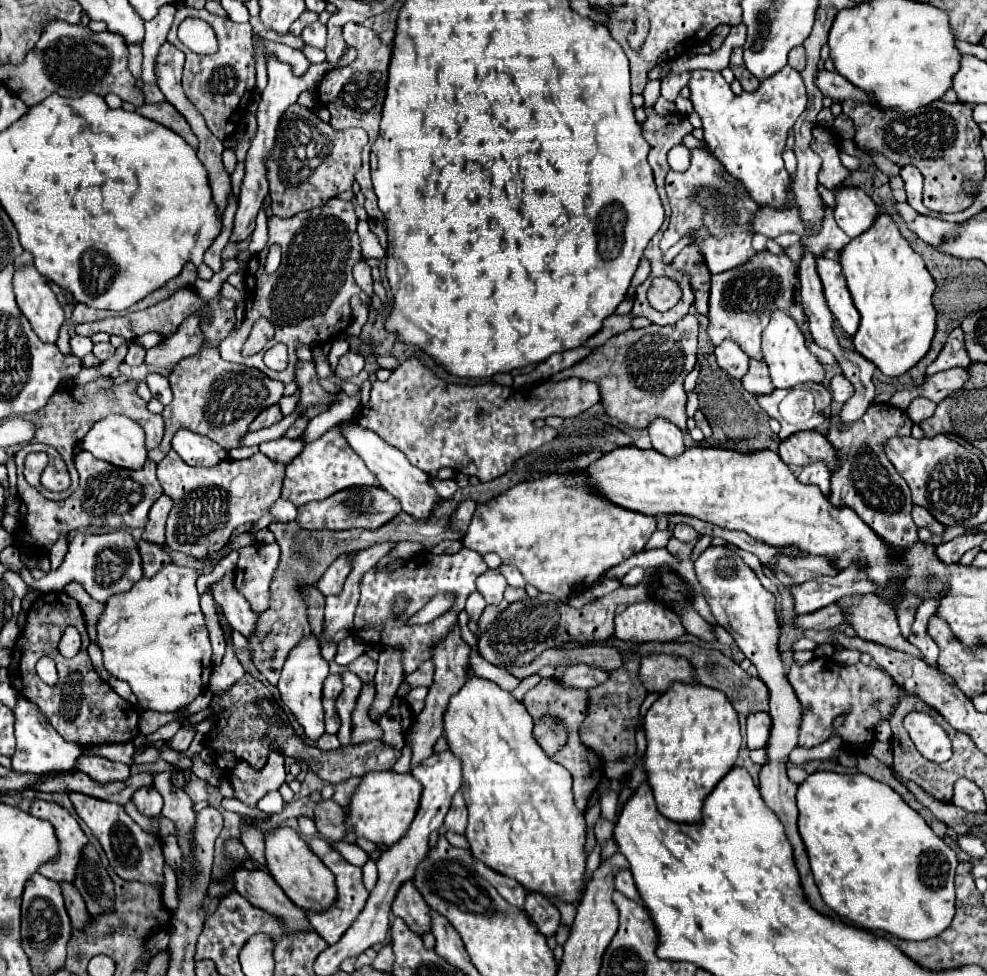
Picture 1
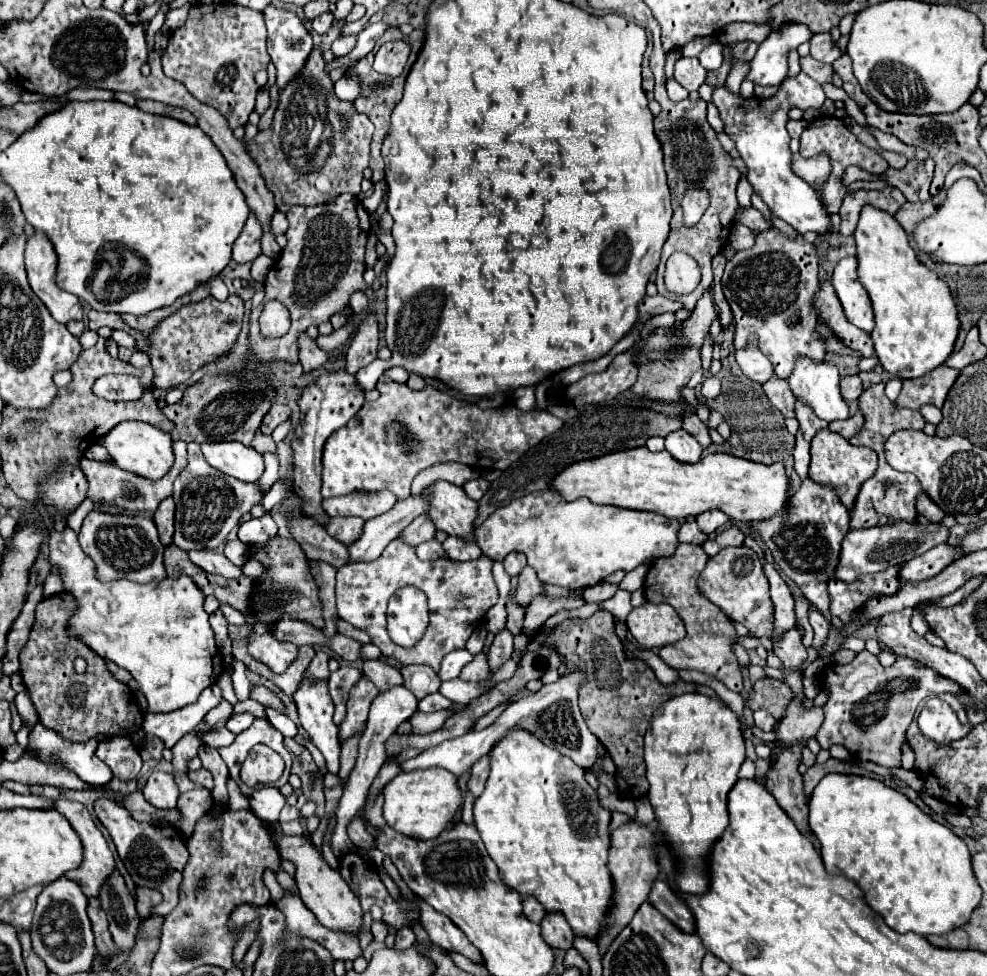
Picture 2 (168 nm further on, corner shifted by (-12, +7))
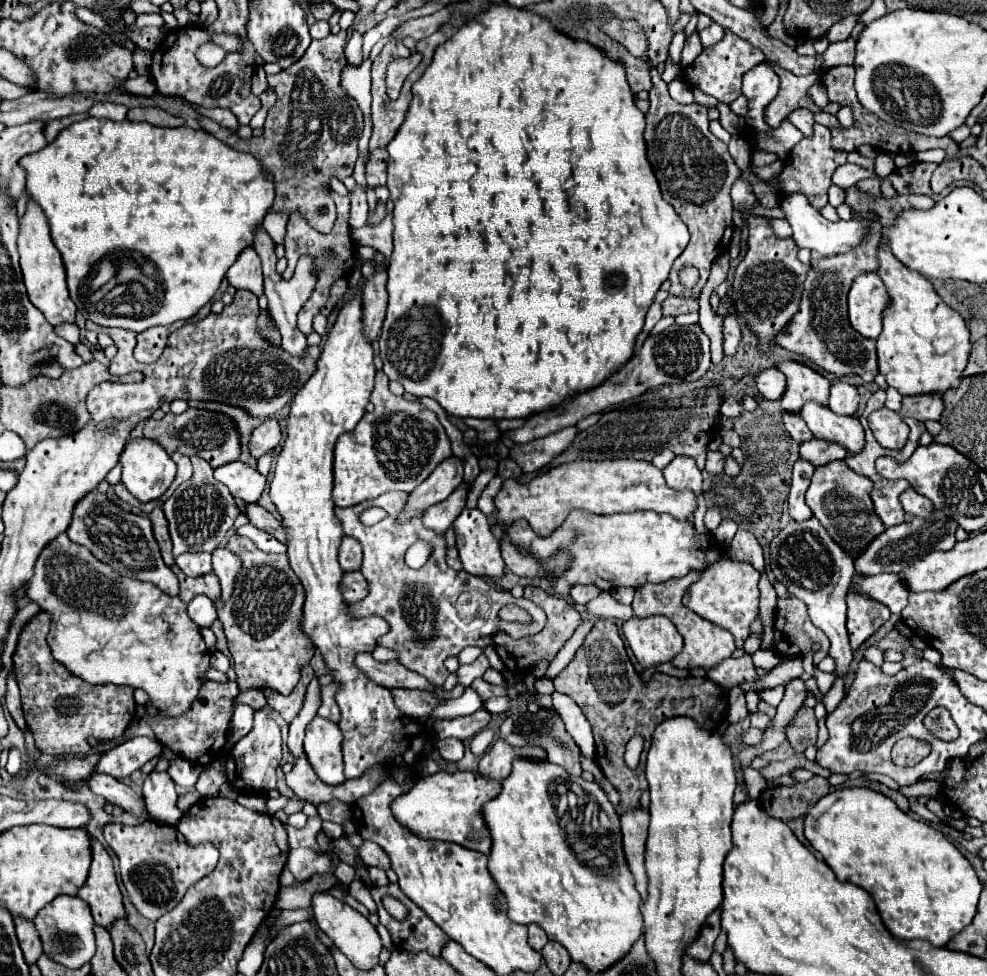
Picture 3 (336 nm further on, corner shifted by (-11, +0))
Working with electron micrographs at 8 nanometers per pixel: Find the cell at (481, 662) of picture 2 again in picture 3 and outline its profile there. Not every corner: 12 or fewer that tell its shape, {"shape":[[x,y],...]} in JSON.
{"shape":[[482,677],[472,681],[484,701],[507,694],[502,686],[492,685]]}

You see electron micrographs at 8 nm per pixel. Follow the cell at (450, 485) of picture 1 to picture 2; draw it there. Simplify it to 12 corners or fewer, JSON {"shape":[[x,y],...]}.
{"shape":[[475,478],[463,486],[469,498],[481,500],[489,490],[485,478]]}

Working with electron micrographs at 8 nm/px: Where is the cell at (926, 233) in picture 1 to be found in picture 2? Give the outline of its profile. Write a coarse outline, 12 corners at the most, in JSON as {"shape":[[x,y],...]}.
{"shape":[[905,202],[895,220],[905,232],[935,212],[931,202]]}

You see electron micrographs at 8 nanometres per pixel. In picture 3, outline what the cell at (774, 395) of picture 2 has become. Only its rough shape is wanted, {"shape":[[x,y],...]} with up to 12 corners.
{"shape":[[782,411],[784,427],[794,441],[812,439],[798,413]]}

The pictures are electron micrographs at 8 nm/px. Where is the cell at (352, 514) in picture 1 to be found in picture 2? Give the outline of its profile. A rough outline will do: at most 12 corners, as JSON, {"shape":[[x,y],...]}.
{"shape":[[331,518],[327,532],[345,546],[363,534],[361,518]]}

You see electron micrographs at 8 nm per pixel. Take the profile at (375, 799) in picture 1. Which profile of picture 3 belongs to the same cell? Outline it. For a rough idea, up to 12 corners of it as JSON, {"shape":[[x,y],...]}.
{"shape":[[478,773],[418,777],[390,803],[420,839],[490,853]]}

